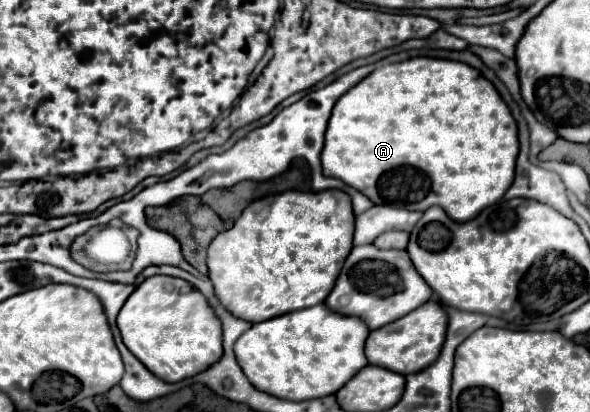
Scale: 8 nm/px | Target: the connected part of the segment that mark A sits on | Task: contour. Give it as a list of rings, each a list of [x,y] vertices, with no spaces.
[[[411,58],[377,68],[337,100],[325,132],[321,164],[325,176],[343,180],[373,204],[419,212],[441,206],[449,218],[465,222],[503,198],[513,182],[517,150],[517,124],[495,86],[479,70],[453,60]]]

